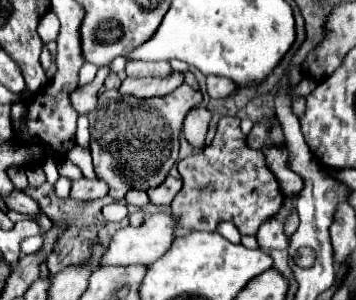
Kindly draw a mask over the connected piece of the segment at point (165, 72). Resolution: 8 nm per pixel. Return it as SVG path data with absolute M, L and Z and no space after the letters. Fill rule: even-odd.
M127 62L127 76L169 76L169 62Z

